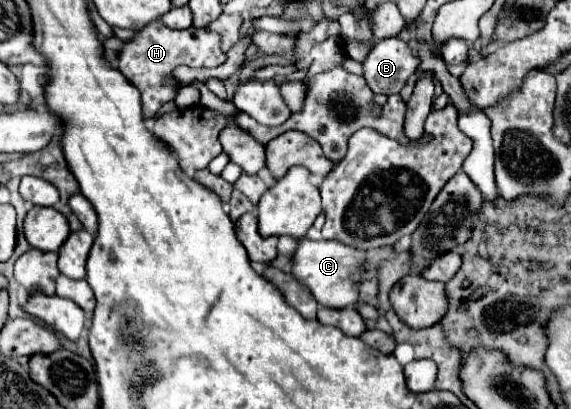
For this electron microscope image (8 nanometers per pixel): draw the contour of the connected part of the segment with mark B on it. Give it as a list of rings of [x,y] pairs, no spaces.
[[[382,39],[368,51],[366,59],[362,61],[362,71],[364,71],[364,79],[366,79],[368,87],[376,95],[392,95],[392,93],[400,93],[400,89],[404,87],[404,83],[416,71],[418,65],[420,65],[420,61],[412,55],[410,47],[404,41],[400,41],[400,39]]]

